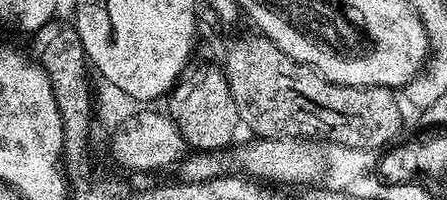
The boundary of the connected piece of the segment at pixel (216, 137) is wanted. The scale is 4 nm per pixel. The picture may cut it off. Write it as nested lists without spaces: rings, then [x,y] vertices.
[[[197,65],[183,70],[182,77],[170,91],[168,113],[186,138],[187,147],[198,152],[220,152],[233,140],[234,133],[240,130],[236,100],[232,100],[232,88],[228,88],[226,75],[217,65]]]

